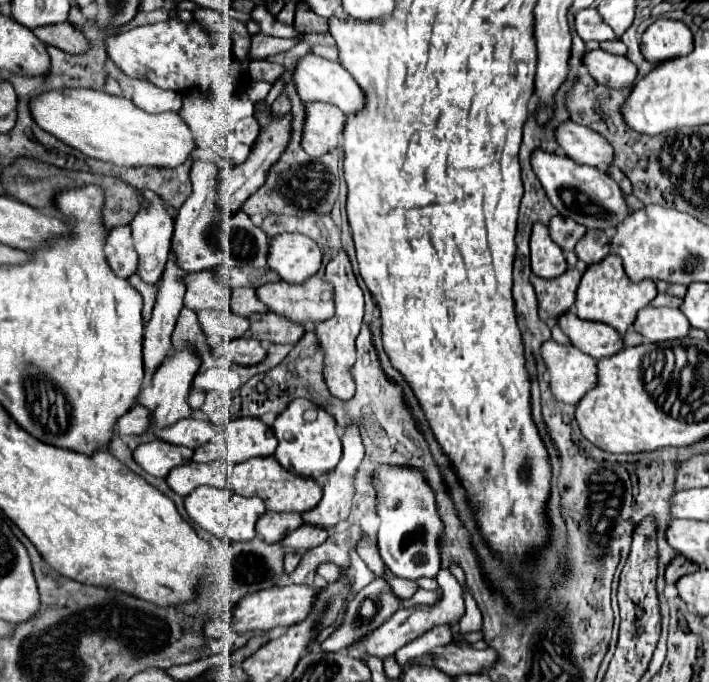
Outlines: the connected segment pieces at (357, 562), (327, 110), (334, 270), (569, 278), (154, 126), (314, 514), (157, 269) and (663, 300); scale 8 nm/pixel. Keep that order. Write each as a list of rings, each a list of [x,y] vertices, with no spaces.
[[[350,548],[350,562],[352,562],[352,570],[354,570],[354,586],[353,596],[362,589],[364,584],[372,582],[374,580],[374,574],[368,570],[368,566],[358,558],[358,552],[354,548]]]
[[[304,102],[304,132],[302,148],[312,158],[326,154],[332,148],[340,146],[340,130],[346,122],[344,112],[326,102]]]
[[[342,248],[338,254],[334,254],[334,258],[330,258],[328,266],[326,266],[326,280],[334,286],[334,302],[336,302],[336,314],[330,320],[324,320],[316,326],[316,334],[320,340],[320,346],[326,354],[324,360],[324,378],[328,382],[328,388],[332,390],[334,396],[348,400],[354,394],[354,382],[350,376],[350,368],[352,362],[356,362],[356,350],[354,350],[354,340],[356,334],[360,332],[362,326],[362,316],[364,316],[364,294],[356,282],[350,258],[346,254],[346,250]]]
[[[568,268],[562,276],[552,280],[530,276],[530,282],[538,296],[538,312],[544,322],[548,320],[554,322],[556,316],[560,316],[574,304],[574,298],[576,298],[574,294],[580,284],[580,278],[582,278],[582,272],[578,272],[576,268]]]
[[[60,88],[28,102],[34,122],[90,158],[116,166],[180,166],[196,148],[194,136],[176,112],[148,114],[132,100],[92,88]]]
[[[348,426],[344,430],[344,436],[342,436],[342,446],[344,446],[344,452],[342,452],[342,460],[338,462],[338,466],[330,472],[330,480],[324,484],[324,498],[320,500],[320,506],[316,506],[316,510],[308,510],[302,514],[304,522],[306,524],[312,524],[312,526],[320,526],[324,530],[332,530],[338,522],[346,520],[348,514],[350,514],[350,504],[352,504],[352,494],[354,494],[354,486],[352,486],[352,476],[364,456],[364,446],[362,446],[362,440],[360,440],[360,434],[358,434],[358,428],[356,426]]]
[[[144,190],[144,198],[148,200],[148,206],[140,208],[140,212],[134,216],[130,226],[132,226],[132,236],[134,236],[134,248],[140,256],[138,274],[142,276],[144,282],[158,282],[162,276],[162,270],[168,262],[170,240],[172,240],[172,232],[174,232],[174,218],[168,214],[164,200],[158,194]]]
[[[658,294],[652,302],[652,306],[668,306],[668,308],[678,308],[682,304],[682,298],[676,298],[672,294]]]

